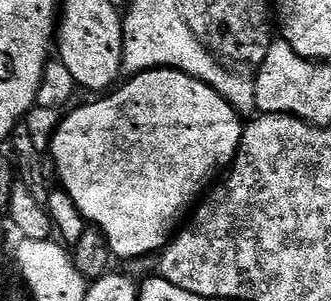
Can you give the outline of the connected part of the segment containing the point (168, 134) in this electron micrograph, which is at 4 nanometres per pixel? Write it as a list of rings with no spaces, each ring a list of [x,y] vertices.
[[[151,68],[149,72],[137,72],[131,78],[128,78],[128,81],[126,80],[115,90],[109,91],[103,98],[93,99],[96,100],[93,104],[84,104],[81,108],[74,109],[65,120],[63,117],[57,123],[56,131],[53,132],[50,141],[50,153],[52,152],[52,162],[50,158],[50,164],[52,168],[53,166],[56,167],[56,176],[60,179],[60,184],[64,187],[65,193],[60,190],[56,191],[56,189],[51,191],[45,204],[48,213],[51,215],[53,229],[65,245],[76,245],[89,224],[99,228],[100,233],[108,239],[110,250],[117,261],[140,260],[143,256],[150,255],[151,252],[156,254],[167,248],[168,241],[173,239],[174,233],[181,221],[185,219],[186,213],[201,199],[202,193],[209,187],[208,179],[215,174],[216,167],[219,164],[224,164],[223,166],[231,165],[245,130],[245,125],[240,124],[240,120],[242,120],[241,113],[237,112],[230,102],[226,102],[226,98],[219,96],[206,82],[196,80],[185,72],[179,72],[177,68]]]

